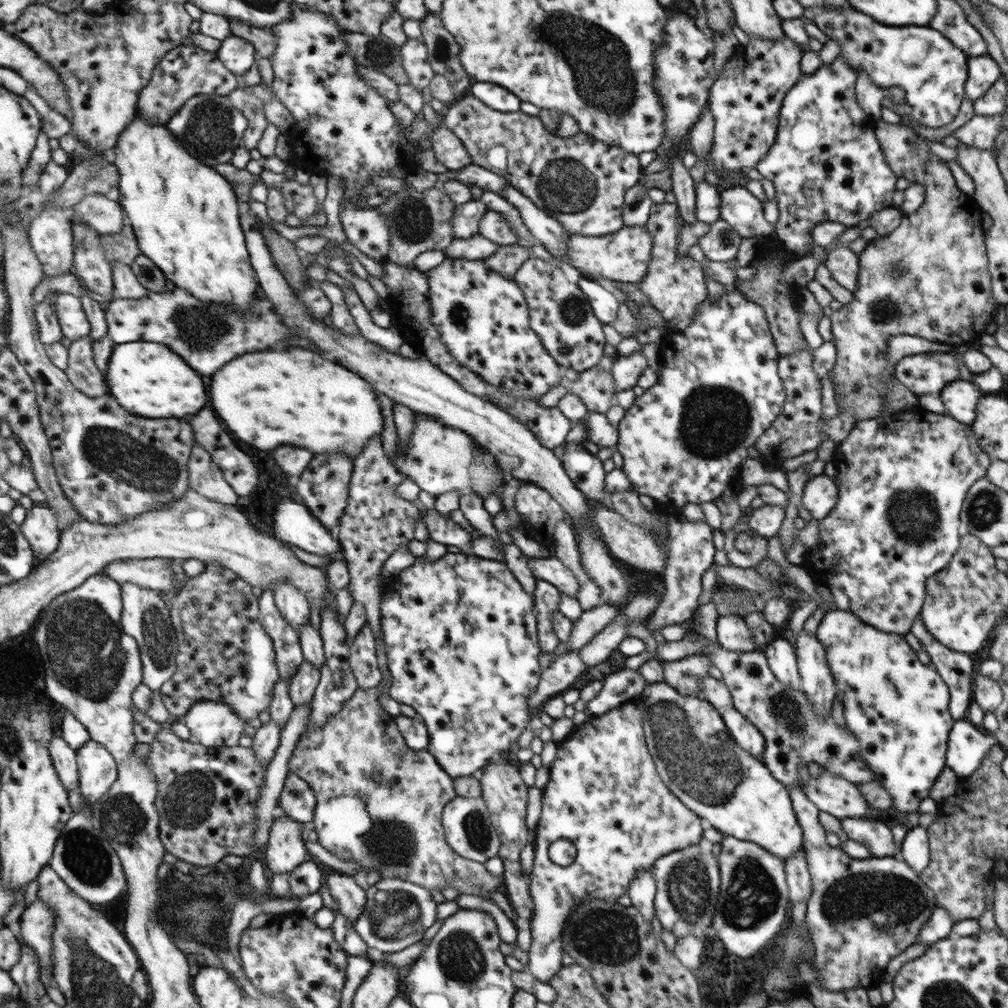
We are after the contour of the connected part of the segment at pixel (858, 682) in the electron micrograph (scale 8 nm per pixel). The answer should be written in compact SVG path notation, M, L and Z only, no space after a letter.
M833 607L825 612L817 629L817 637L820 639L820 643L824 645L824 649L826 649L826 659L828 659L828 666L830 666L830 671L832 671L832 676L835 680L837 695L840 696L843 704L843 716L846 725L848 725L850 731L856 733L856 737L860 740L864 761L872 769L874 780L882 783L882 787L892 795L892 799L894 799L894 806L892 807L895 807L900 814L901 812L914 812L918 808L918 804L930 795L932 787L936 784L936 779L946 770L944 760L946 760L947 741L955 721L950 711L951 693L946 682L942 680L942 676L940 676L939 672L936 672L936 668L932 664L925 665L918 659L918 653L908 644L904 635L882 632L862 622L849 611L838 610Z

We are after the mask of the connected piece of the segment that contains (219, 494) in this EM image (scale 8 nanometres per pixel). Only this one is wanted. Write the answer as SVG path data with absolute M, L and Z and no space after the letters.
M200 442L194 445L193 455L189 463L191 487L212 501L236 506L240 495L225 478L221 466L214 461L212 453Z

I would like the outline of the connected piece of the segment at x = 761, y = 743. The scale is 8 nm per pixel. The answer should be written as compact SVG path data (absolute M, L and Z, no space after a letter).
M738 709L725 711L722 717L727 728L731 731L731 735L735 737L737 744L758 760L762 760L766 741L756 724L748 720Z

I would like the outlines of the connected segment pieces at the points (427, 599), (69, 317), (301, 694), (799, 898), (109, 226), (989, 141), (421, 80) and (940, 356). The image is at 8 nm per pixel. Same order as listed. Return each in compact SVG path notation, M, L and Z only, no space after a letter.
M447 552L440 559L430 562L422 555L416 557L416 562L408 569L402 570L388 582L381 596L381 630L385 642L387 654L387 667L391 671L392 686L389 695L400 704L408 704L416 710L426 725L429 734L429 746L426 751L435 755L443 768L452 778L460 776L476 775L479 768L486 765L495 755L504 755L504 750L510 748L510 744L520 736L520 732L526 728L526 722L530 720L530 708L528 698L534 694L539 686L540 644L536 636L536 616L534 616L534 600L530 594L526 594L522 584L512 574L512 571L504 562L484 559L478 556L466 556L464 553Z
M57 291L50 292L49 296L54 296L56 308L58 308L58 318L62 322L62 328L67 338L79 341L92 332L92 324L88 320L87 309L82 297Z
M306 660L300 665L300 669L298 669L298 673L296 673L296 677L290 686L296 706L313 703L322 677L323 669L310 663L310 661Z
M805 849L785 860L784 870L789 886L789 902L792 905L798 904L798 902L806 902L812 892L812 877L808 870Z
M88 194L74 206L73 217L82 217L103 235L120 234L126 224L125 206L120 200L110 200L105 194Z
M1001 114L995 116L974 116L970 122L954 130L952 135L962 143L974 145L979 149L991 149L994 140L999 136L999 127L1003 117Z
M407 37L406 42L401 46L403 68L410 82L408 84L420 89L429 86L430 81L436 75L429 64L427 47L423 39Z
M940 351L922 352L898 359L894 374L916 396L940 393L942 388L960 378L958 360L951 352Z

